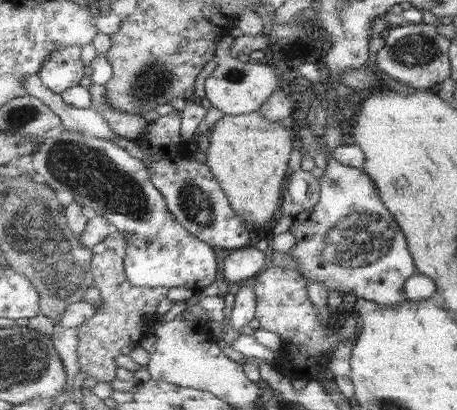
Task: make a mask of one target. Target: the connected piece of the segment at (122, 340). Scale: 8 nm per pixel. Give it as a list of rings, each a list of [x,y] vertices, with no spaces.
[[[111,249],[94,254],[93,286],[99,289],[103,303],[97,308],[98,312],[79,327],[78,333],[81,371],[85,373],[85,377],[93,377],[96,381],[109,384],[117,379],[119,367],[115,364],[115,357],[121,355],[125,347],[130,347],[131,350],[139,347],[148,328],[159,320],[159,303],[169,295],[169,288],[166,287],[139,287],[132,284],[126,276],[124,258]]]

